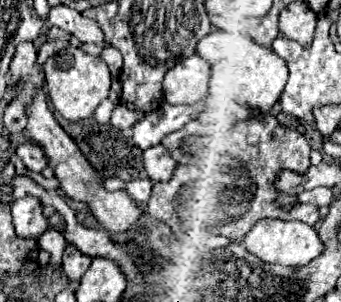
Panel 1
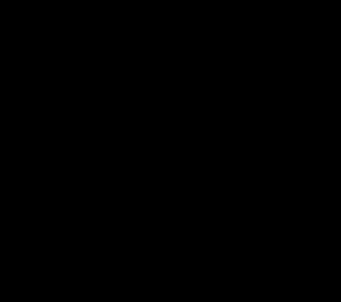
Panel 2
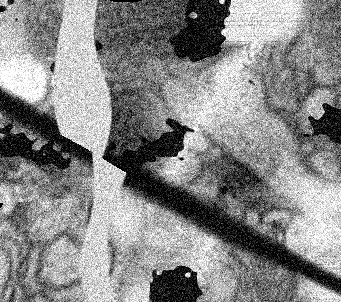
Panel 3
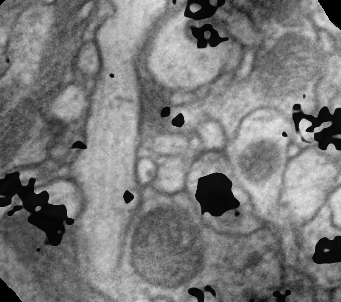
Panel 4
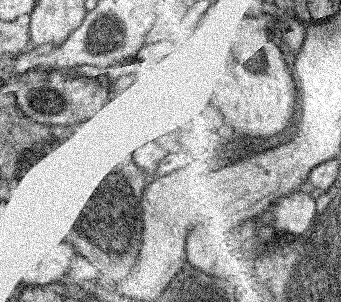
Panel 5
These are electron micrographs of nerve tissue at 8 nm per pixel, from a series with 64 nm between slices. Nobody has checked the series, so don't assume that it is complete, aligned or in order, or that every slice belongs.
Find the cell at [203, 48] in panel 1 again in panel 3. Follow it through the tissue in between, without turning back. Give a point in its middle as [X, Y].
[152, 216]

